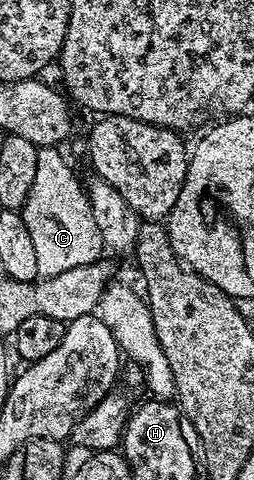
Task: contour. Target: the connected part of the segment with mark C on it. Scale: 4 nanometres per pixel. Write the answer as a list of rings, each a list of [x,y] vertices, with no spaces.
[[[59,147],[36,149],[38,166],[22,209],[31,241],[34,242],[37,270],[41,277],[62,274],[62,270],[72,270],[74,266],[92,264],[105,251],[98,226],[94,223],[94,210],[90,210],[85,185],[82,180],[80,184],[75,170],[64,161],[60,151]]]

